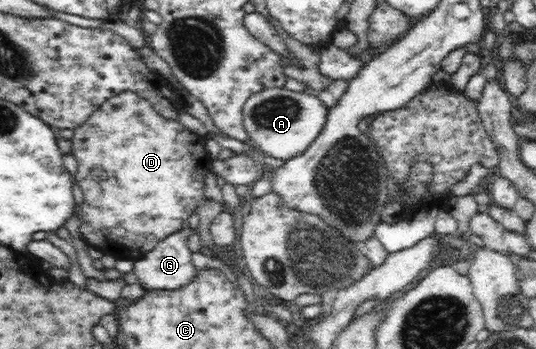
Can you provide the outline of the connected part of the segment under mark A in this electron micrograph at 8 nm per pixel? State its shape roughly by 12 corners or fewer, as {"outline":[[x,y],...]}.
{"outline":[[317,93],[249,96],[249,143],[275,159],[303,153],[325,125]]}

